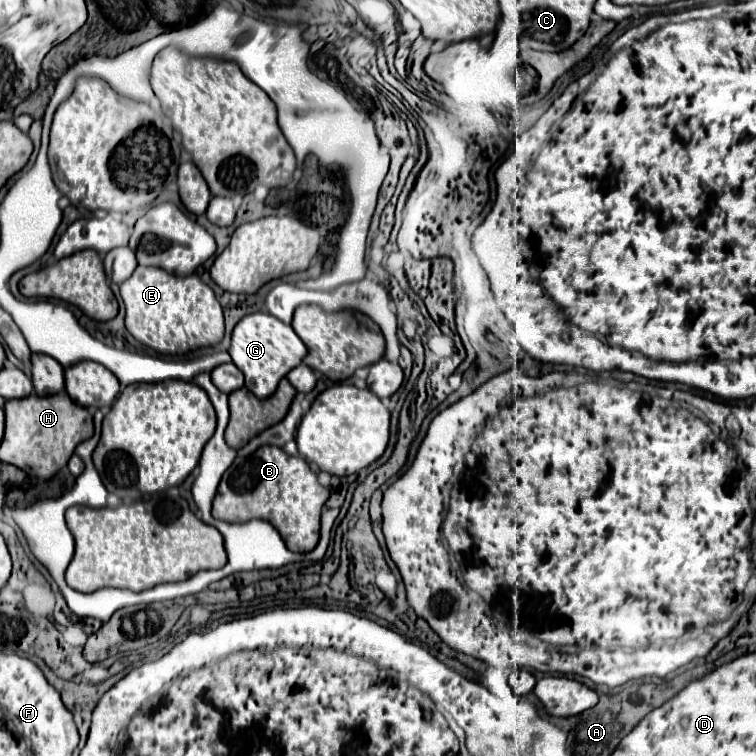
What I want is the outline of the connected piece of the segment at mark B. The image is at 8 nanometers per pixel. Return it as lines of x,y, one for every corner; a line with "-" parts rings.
264,445
250,457
236,457
228,467
218,485
212,515
230,523
266,519
278,527
278,533
292,551
308,553
318,543
320,511
328,501
328,495
330,491
318,483
316,473
302,457
292,457
280,447

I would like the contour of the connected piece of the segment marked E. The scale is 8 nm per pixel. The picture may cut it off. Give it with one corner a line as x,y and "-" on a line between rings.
138,267
132,273
132,277
120,285
120,295
124,297
126,305
126,329
134,335
136,341
152,347
162,355
184,355
198,347
216,345
224,337
222,307
214,291
206,283
202,283
202,279
196,273
182,277
182,275
172,275
160,267

